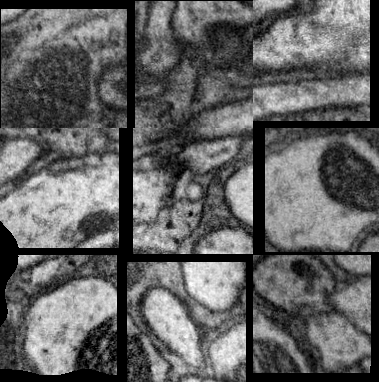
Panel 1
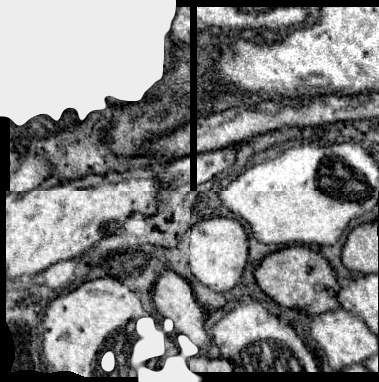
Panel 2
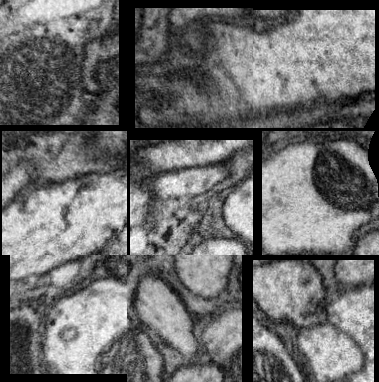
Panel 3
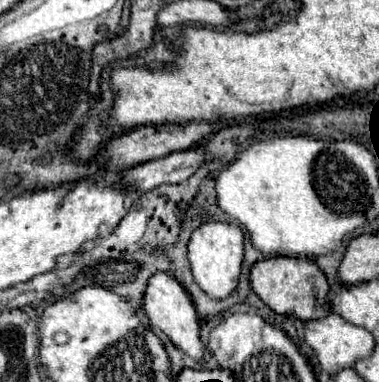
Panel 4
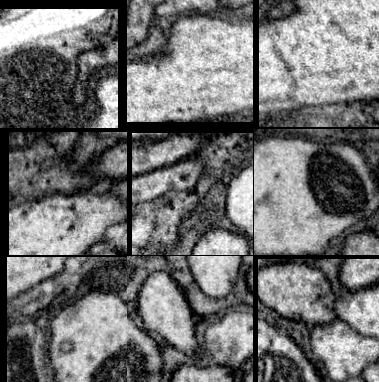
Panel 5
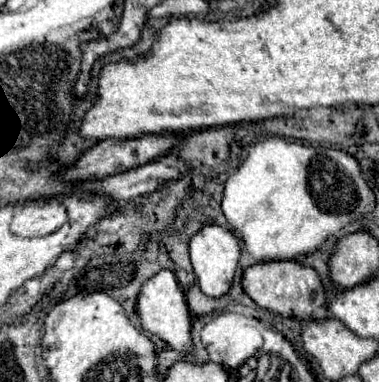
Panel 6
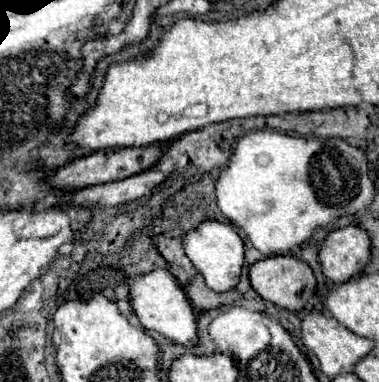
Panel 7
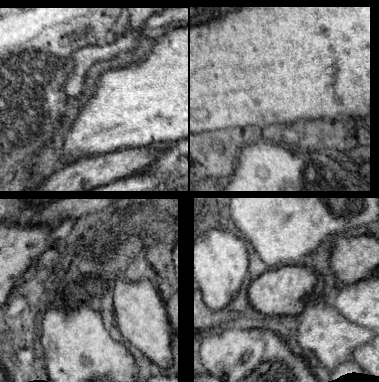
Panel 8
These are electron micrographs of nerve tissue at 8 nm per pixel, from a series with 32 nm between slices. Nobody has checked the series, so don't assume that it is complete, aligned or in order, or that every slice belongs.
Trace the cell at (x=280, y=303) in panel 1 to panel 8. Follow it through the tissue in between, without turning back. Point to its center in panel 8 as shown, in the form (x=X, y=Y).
(x=284, y=289)

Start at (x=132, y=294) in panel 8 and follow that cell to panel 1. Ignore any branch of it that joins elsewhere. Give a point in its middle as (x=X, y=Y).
(x=165, y=313)

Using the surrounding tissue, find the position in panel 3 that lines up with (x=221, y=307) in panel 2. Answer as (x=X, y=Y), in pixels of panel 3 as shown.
(x=212, y=315)

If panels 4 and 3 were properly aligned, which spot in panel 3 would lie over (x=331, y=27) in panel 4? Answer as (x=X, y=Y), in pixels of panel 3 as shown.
(x=321, y=40)

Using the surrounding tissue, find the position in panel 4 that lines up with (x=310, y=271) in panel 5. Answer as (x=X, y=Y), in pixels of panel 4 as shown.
(x=305, y=266)

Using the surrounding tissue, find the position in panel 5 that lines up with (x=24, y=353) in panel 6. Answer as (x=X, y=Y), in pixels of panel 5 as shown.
(x=35, y=353)

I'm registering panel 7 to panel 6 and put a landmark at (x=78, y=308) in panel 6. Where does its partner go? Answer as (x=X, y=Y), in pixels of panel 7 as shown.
(x=80, y=308)

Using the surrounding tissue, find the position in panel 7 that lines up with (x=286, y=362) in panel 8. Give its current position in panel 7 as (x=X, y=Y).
(x=289, y=356)

